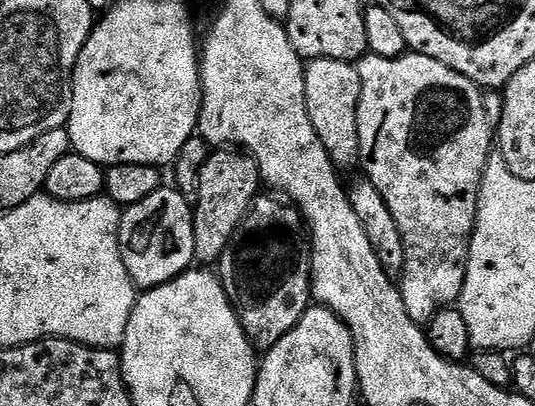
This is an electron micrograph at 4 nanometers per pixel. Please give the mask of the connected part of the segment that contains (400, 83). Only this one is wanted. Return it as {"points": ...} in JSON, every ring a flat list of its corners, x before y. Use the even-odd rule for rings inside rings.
{"points":[[370,53,363,56,357,63,359,76,363,82,359,108,357,109,357,133,359,134,359,163,365,174,366,182,371,183,377,193,389,205,389,213,393,213,393,221,397,221,397,229,401,229,401,237,405,241,405,269,402,279,397,286,409,317,420,325,430,323,433,316,445,307,455,307,459,302,465,277,467,276,467,250,471,248,471,235,475,232,475,218,479,208,479,190,483,180,483,170,487,168,487,161,493,154,493,125,487,120,485,105,483,104,484,92,475,86,461,73,449,69,449,65,441,65,441,61,433,61,433,57,404,53,393,57,381,57]]}

